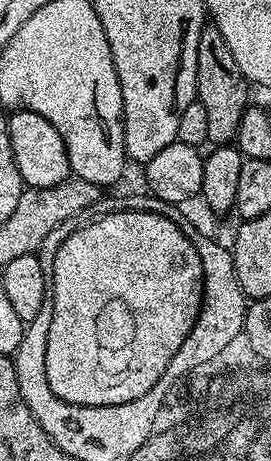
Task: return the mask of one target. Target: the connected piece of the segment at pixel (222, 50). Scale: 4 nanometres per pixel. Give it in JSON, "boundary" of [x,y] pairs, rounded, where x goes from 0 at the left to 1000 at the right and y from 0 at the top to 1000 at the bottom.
{"boundary":[[[786,50],[753,52],[742,85],[727,85],[727,215],[756,228],[768,262],[764,304],[782,317],[849,315],[871,304],[889,258],[919,234],[911,219],[919,178],[911,165],[875,145],[875,128],[860,128],[860,111],[845,111],[845,93],[830,93],[830,76]]]}

